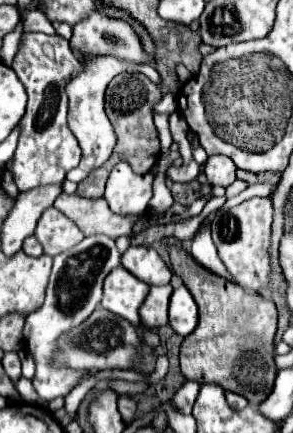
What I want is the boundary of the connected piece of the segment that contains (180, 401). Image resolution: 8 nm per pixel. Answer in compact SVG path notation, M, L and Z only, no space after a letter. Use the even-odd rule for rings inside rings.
M185 381L185 385L173 395L173 403L179 411L183 413L191 413L191 407L195 403L195 397L199 393L199 383L197 381Z

